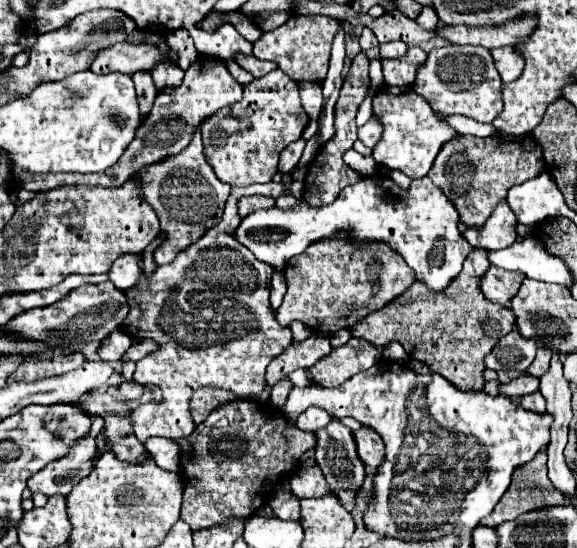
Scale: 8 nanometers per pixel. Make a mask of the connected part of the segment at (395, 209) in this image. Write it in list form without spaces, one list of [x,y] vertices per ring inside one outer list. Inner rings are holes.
[[[362,177],[356,185],[342,189],[332,205],[310,207],[306,203],[292,209],[264,209],[242,219],[236,239],[248,247],[260,261],[284,269],[290,257],[302,253],[312,241],[344,233],[354,249],[366,249],[372,243],[384,243],[400,253],[408,267],[416,273],[416,281],[424,283],[432,293],[442,293],[452,279],[458,277],[472,245],[458,229],[458,213],[448,197],[424,177],[412,181],[408,193],[388,177]]]

